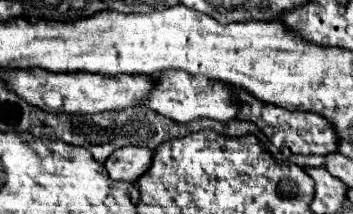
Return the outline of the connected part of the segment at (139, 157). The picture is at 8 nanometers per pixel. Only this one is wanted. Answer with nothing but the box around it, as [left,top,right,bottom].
[106,148,152,182]

